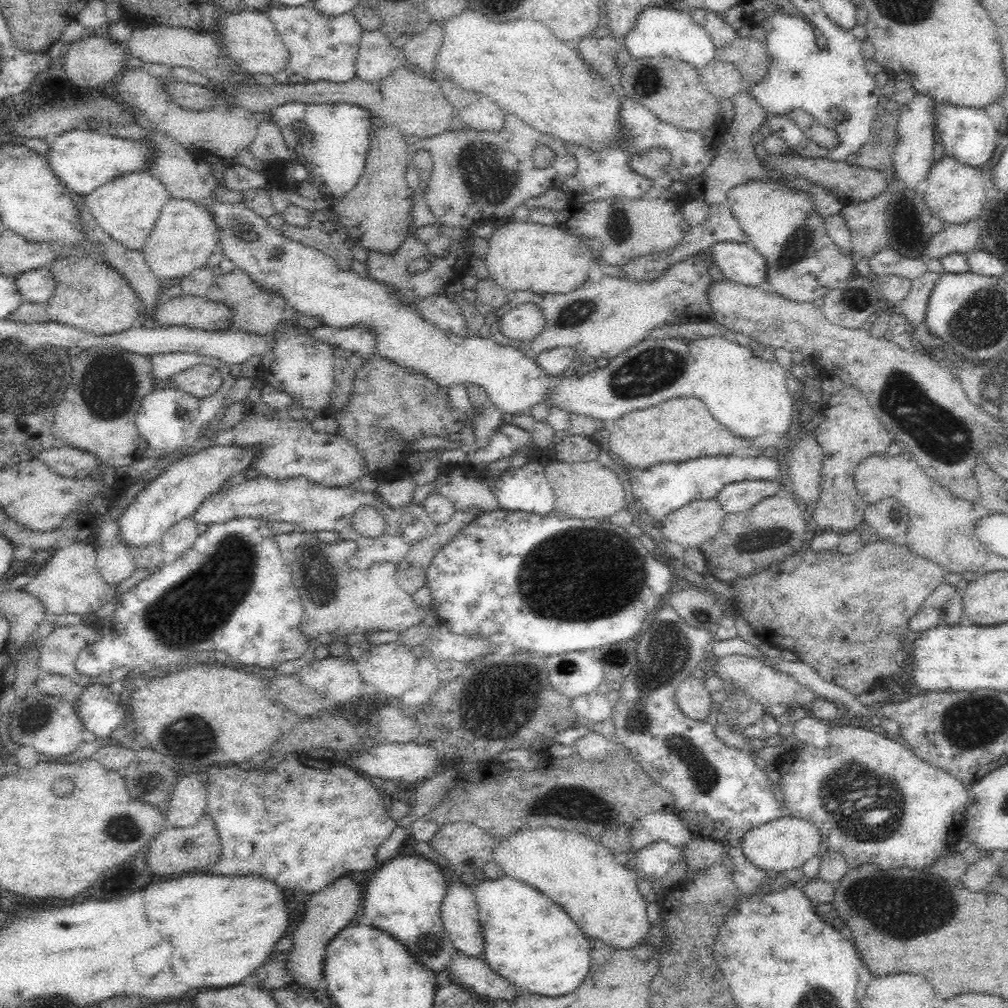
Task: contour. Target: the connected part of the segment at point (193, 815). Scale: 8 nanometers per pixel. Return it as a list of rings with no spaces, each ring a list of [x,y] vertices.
[[[184,776],[171,792],[166,818],[170,826],[194,826],[206,808],[206,788],[196,776]]]

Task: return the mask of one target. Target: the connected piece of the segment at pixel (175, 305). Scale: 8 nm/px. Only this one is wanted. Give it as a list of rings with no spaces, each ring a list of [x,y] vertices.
[[[182,294],[178,298],[163,298],[158,304],[153,314],[153,322],[160,327],[182,326],[188,329],[198,329],[207,331],[223,330],[224,326],[228,326],[233,313],[224,302],[212,302],[206,297],[194,297]]]

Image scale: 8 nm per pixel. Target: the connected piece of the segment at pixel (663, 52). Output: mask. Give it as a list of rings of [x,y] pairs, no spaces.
[[[672,7],[645,8],[645,11],[639,14],[635,27],[621,39],[621,43],[625,46],[630,58],[634,60],[668,57],[684,61],[695,69],[700,69],[712,62],[718,52],[706,29],[694,23],[690,12]]]

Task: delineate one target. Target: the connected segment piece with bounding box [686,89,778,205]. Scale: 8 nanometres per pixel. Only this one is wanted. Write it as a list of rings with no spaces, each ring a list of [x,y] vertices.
[[[742,90],[736,96],[731,98],[733,102],[735,116],[732,124],[727,127],[726,134],[723,134],[724,140],[721,146],[717,147],[716,156],[712,158],[710,166],[702,171],[702,174],[691,177],[686,181],[686,192],[690,194],[692,200],[704,201],[709,205],[727,203],[729,190],[741,184],[750,181],[770,181],[771,178],[778,178],[778,171],[762,167],[759,157],[752,148],[752,134],[759,130],[766,120],[766,111],[758,105],[758,101],[752,98],[748,90]]]

